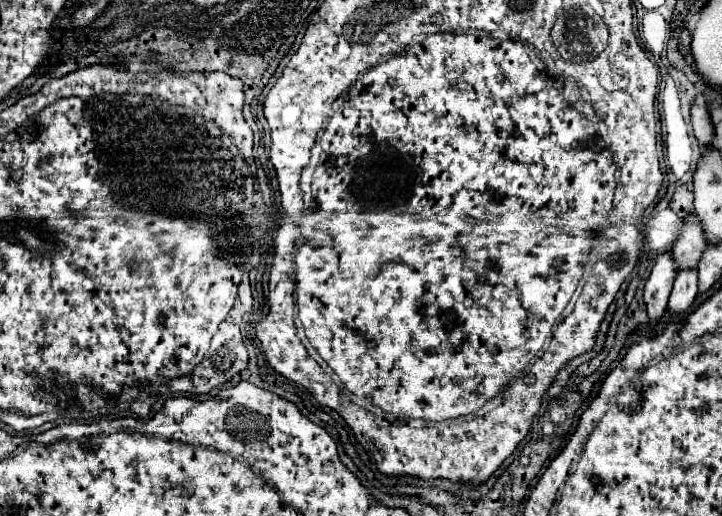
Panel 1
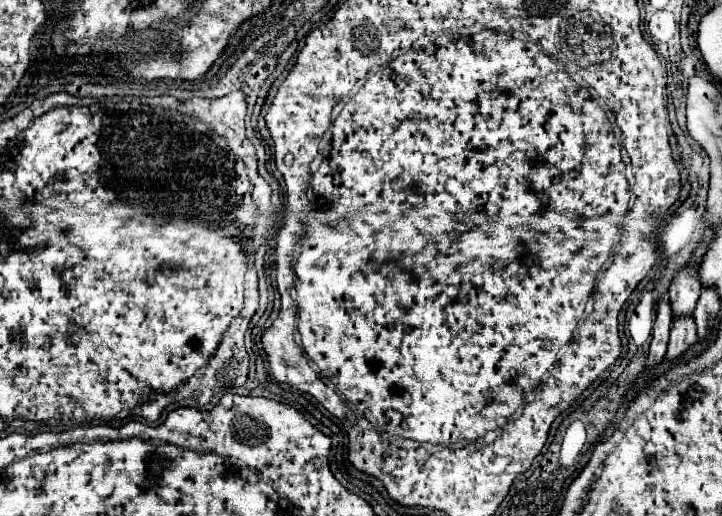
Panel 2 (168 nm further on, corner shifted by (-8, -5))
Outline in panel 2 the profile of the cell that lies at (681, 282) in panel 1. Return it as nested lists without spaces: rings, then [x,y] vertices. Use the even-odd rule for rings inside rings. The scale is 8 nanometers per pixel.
[[[682,316],[682,318],[674,318],[672,322],[672,330],[670,330],[670,344],[668,344],[668,352],[666,358],[674,360],[678,358],[682,352],[688,350],[690,344],[694,344],[698,340],[698,332],[696,332],[696,322],[692,316]]]

